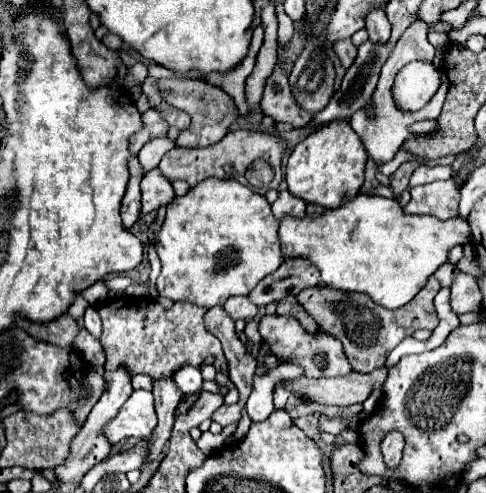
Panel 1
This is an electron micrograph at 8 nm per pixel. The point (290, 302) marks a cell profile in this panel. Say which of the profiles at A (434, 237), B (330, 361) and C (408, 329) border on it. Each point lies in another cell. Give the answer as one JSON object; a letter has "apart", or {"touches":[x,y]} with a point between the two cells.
{"A":"apart","B":{"touches":[299,323]},"C":{"touches":[307,312]}}

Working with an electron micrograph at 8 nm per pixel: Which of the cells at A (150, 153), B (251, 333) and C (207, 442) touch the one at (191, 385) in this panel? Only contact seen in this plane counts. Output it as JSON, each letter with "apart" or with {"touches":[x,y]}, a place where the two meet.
{"A":"apart","B":"apart","C":"apart"}

